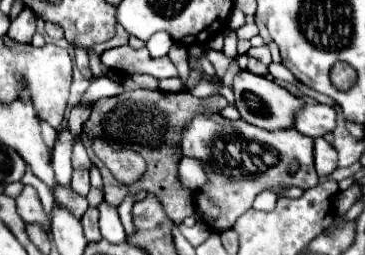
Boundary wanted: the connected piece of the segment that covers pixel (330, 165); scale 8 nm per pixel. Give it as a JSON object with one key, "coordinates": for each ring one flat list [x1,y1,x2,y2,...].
{"coordinates":[[323,137,313,139,313,153,315,153,315,169,319,177,325,177,337,169,337,151]]}

